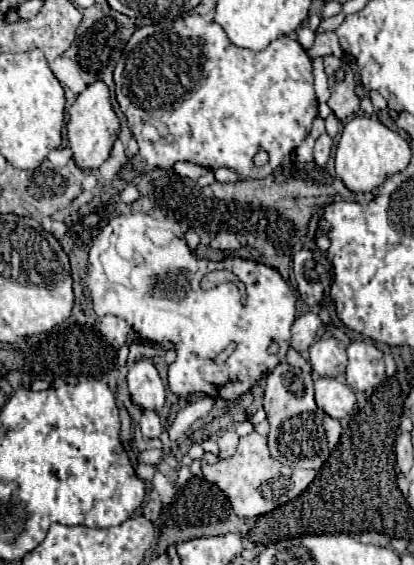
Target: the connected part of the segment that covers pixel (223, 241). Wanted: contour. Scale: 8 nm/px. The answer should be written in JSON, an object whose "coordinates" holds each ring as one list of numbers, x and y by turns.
{"coordinates":[[219,231,219,233,211,239,211,247,213,247,213,249,223,249,223,251,235,251,235,249,239,249,239,239,237,239,235,233]]}

